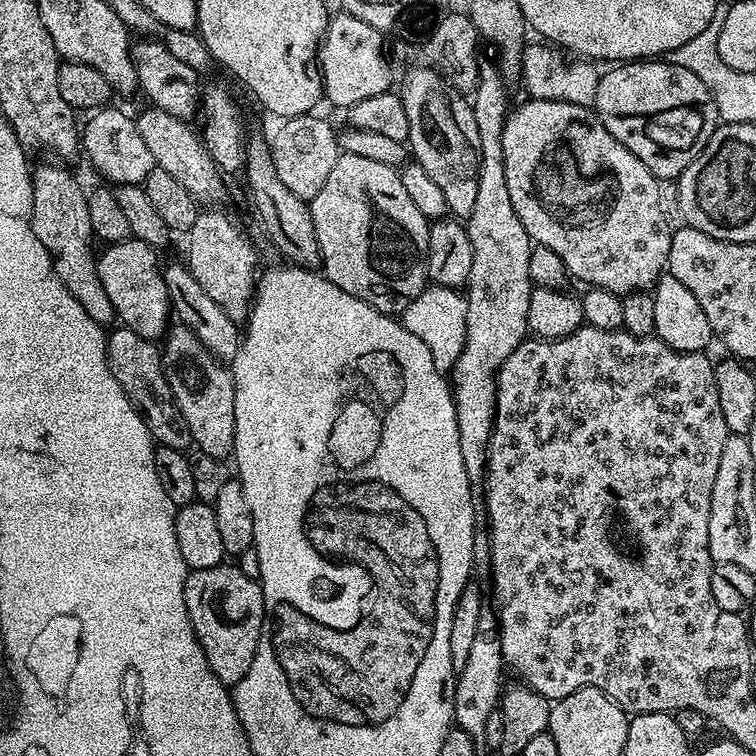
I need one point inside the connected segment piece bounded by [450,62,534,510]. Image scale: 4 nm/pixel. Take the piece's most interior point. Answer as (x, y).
(498, 291)

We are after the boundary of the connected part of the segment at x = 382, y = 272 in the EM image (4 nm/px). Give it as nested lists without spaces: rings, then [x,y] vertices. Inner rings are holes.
[[[344,152],[322,190],[310,201],[323,275],[380,312],[402,314],[422,294],[428,279],[430,221],[414,206],[393,165]]]

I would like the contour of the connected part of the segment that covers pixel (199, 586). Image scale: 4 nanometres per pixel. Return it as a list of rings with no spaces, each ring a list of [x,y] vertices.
[[[225,562],[218,566],[210,566],[206,570],[189,571],[184,583],[186,610],[190,614],[193,634],[198,638],[202,650],[206,654],[206,662],[210,662],[212,673],[219,678],[225,687],[233,688],[249,672],[250,663],[254,662],[254,654],[260,641],[260,625],[262,623],[263,590],[259,580],[246,578],[235,563]]]

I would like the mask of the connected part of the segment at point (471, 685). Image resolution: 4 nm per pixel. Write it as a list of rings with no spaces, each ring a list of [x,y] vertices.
[[[485,602],[482,614],[478,614],[478,631],[470,650],[470,658],[466,660],[466,666],[458,670],[458,675],[455,677],[456,693],[452,715],[455,727],[470,734],[470,738],[477,746],[484,744],[486,721],[490,718],[490,714],[499,709],[502,695],[500,679],[503,678],[504,672],[506,673],[506,665],[502,654],[496,610],[491,603]]]

